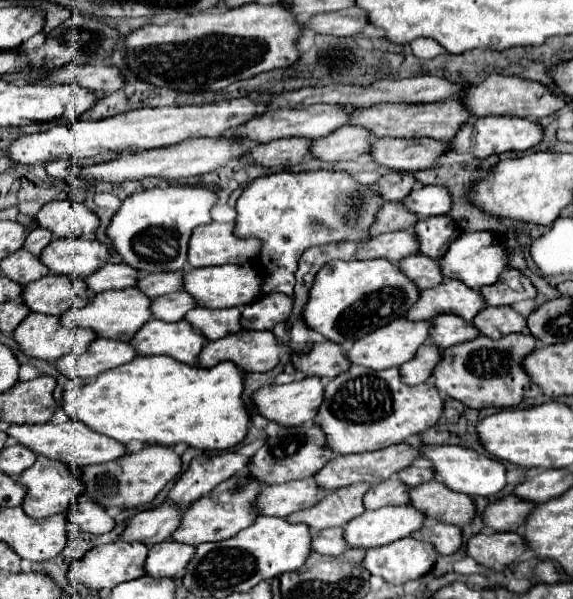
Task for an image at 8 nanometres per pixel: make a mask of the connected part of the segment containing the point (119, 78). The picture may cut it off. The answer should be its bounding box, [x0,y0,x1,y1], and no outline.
[49,63,125,93]

